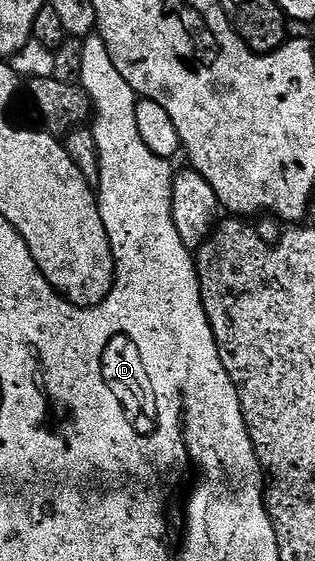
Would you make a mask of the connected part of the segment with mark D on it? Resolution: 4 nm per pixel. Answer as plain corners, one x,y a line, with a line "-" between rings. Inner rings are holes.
114,332
114,336
106,336
102,352
98,352
98,380
102,380
102,388
114,396
114,404
118,404
118,416
126,420
126,428
130,428
138,440
154,440
154,436
162,432
162,408
158,408
154,376
150,376
150,368
146,368
146,356
142,356
142,348
138,348
138,340
134,340
130,332

